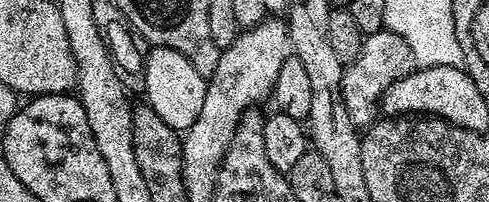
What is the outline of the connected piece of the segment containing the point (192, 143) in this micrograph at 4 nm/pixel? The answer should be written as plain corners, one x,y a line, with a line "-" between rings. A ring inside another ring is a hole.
268,16
255,26
248,26
220,53
217,60
217,68
207,79
207,91
205,101
201,104
201,113
197,120
193,120
191,127
182,135
183,144
183,176
192,183
203,181
210,183
216,177
220,163
223,162
223,154
229,148
229,144
235,135
235,129
239,126
240,119
252,107
251,102
261,99
265,94
270,95
275,88
277,72
281,72
281,64
285,64
287,58
292,57
291,37
287,31
286,21
282,17

